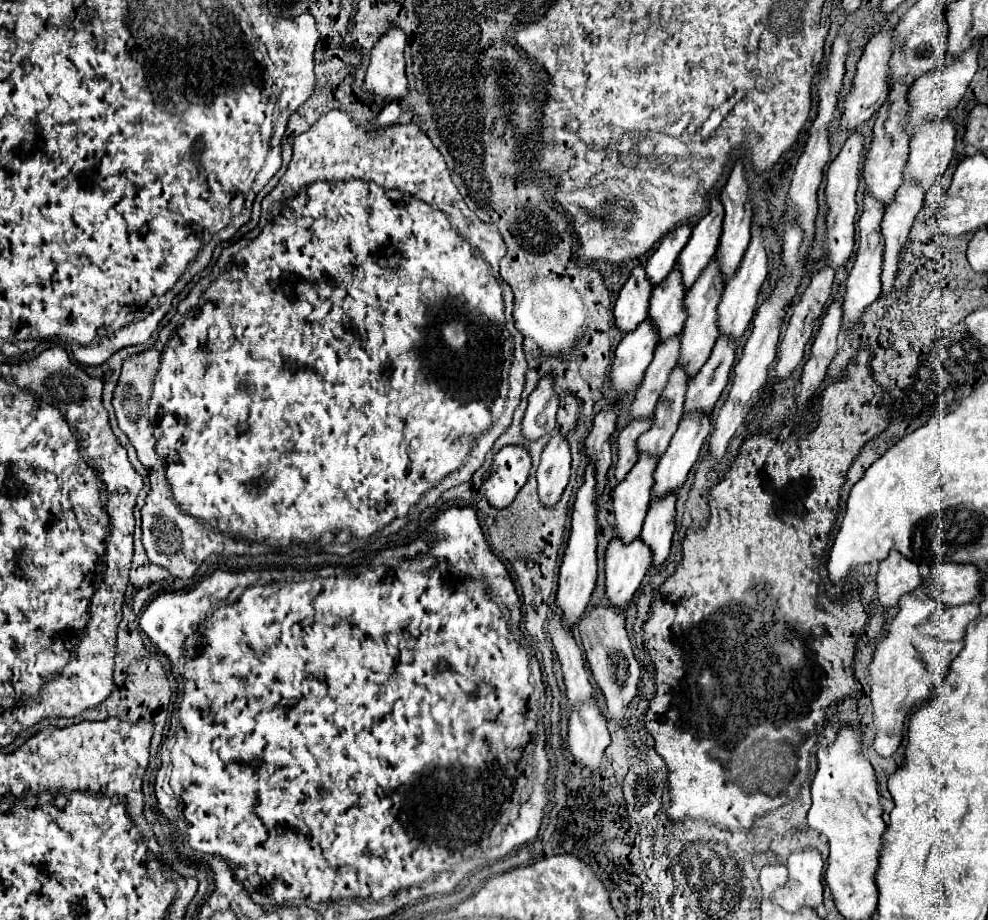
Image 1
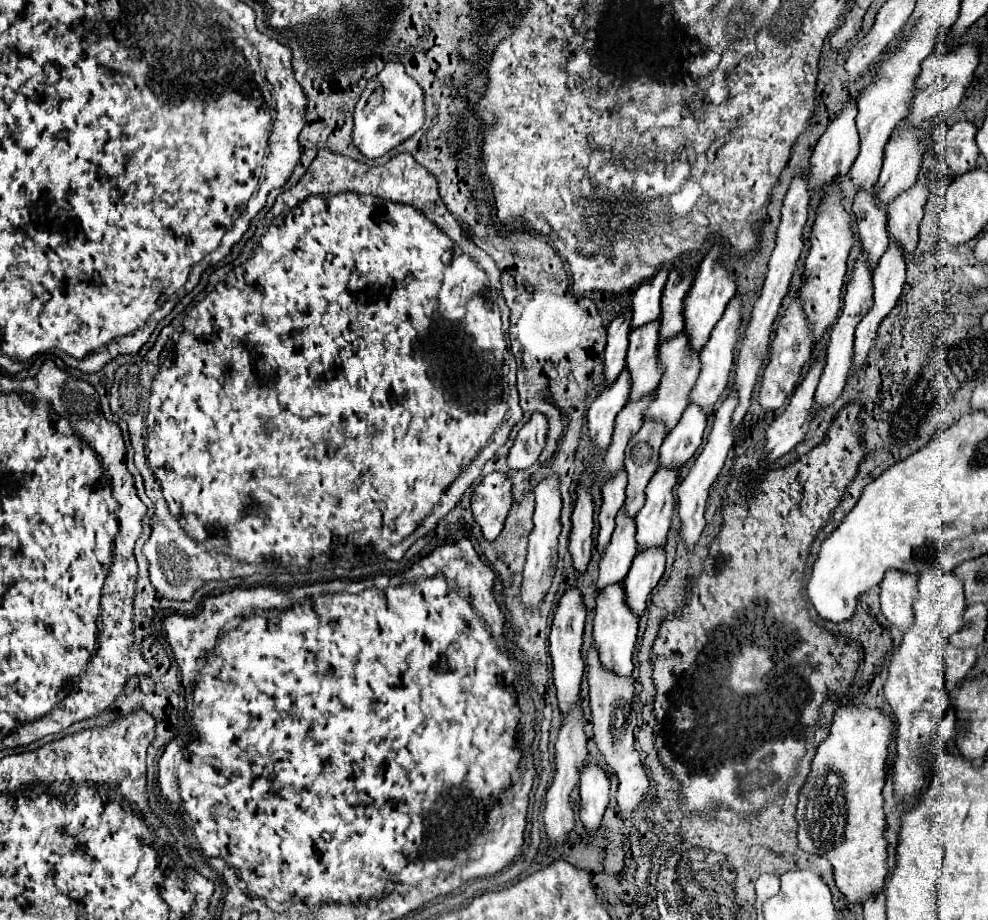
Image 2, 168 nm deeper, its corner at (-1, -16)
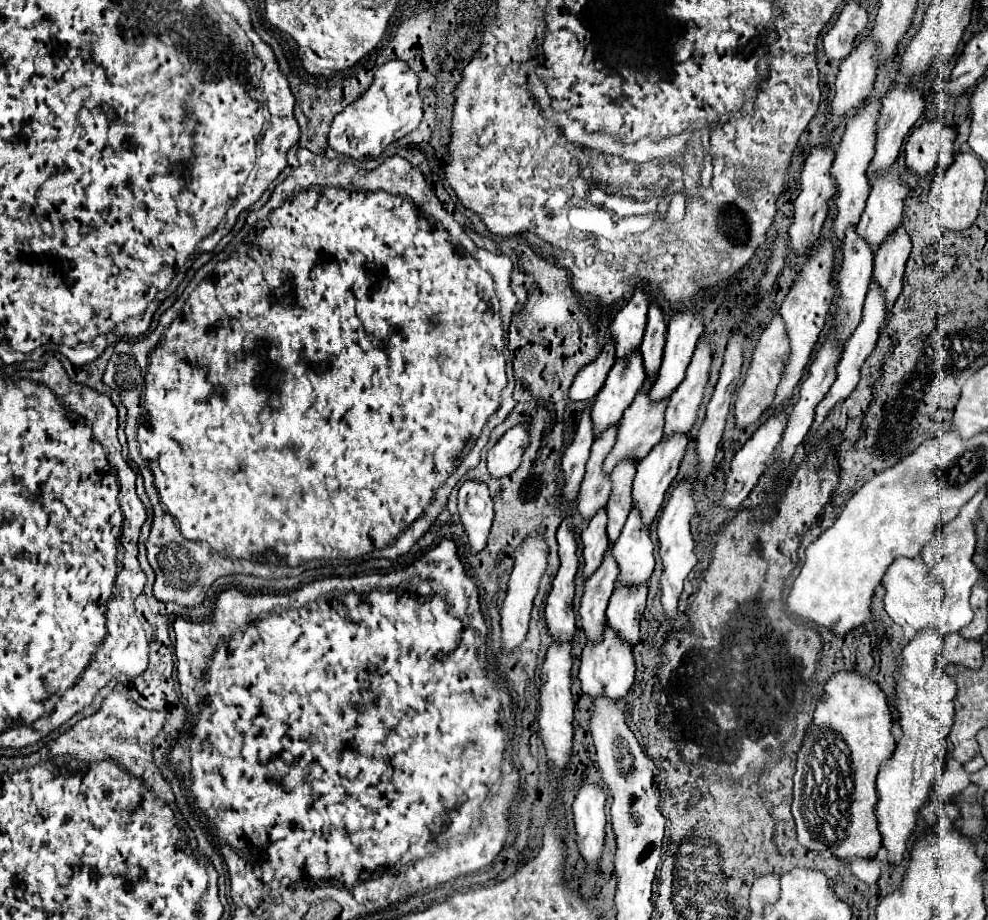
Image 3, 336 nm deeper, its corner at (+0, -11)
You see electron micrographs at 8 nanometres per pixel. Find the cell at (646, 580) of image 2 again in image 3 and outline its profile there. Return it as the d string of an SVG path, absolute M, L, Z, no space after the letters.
M617 583L609 607L607 607L607 623L625 639L635 645L639 641L639 619L645 609L645 599L649 593L647 583L639 585L623 585Z

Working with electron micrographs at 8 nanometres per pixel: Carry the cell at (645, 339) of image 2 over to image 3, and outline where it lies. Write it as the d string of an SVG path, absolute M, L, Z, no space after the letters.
M633 349L629 357L615 361L591 411L595 437L607 427L621 421L623 411L633 403L643 381L645 381L645 367L641 363L639 349Z

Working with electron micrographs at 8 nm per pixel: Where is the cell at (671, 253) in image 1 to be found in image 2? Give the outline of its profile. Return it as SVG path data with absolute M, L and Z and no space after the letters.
M662 268L656 276L642 282L640 288L634 292L634 298L632 298L632 322L630 322L632 330L658 320L658 316L660 316L658 304L660 304L662 288L666 284L666 276L668 276L668 272Z

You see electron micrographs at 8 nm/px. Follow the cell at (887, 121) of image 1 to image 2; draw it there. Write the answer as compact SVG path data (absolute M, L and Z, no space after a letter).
M858 192L852 204L856 216L856 236L860 252L868 256L868 270L874 272L890 240L886 232L886 212L874 206L874 192Z

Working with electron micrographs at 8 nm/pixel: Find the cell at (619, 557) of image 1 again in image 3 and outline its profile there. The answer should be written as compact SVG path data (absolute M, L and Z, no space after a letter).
M605 623L605 631L601 641L597 643L587 643L581 655L581 669L579 669L579 679L581 679L581 687L583 691L595 699L599 695L605 695L613 701L625 697L635 681L635 663L633 663L633 655L631 655L631 645L627 641L623 641L617 631L613 627L609 627Z

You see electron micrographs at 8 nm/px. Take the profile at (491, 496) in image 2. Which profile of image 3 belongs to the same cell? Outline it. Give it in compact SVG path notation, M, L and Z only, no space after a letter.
M465 481L459 489L459 515L469 535L469 547L479 553L487 547L495 509L489 487L483 481Z

